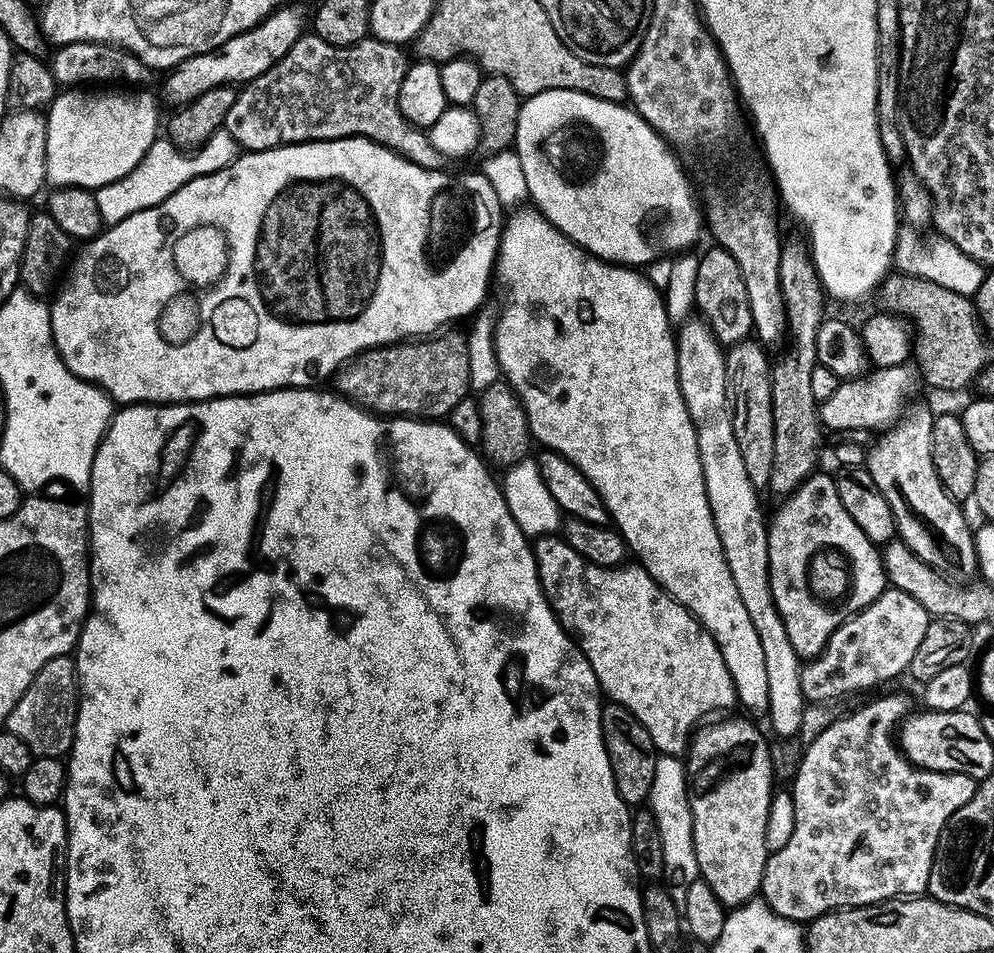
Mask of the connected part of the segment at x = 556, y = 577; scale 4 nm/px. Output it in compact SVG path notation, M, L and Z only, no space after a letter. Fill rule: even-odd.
M556 536L539 537L539 539L535 541L534 551L536 554L538 574L540 575L540 585L542 586L544 596L548 600L549 606L552 607L552 613L556 615L556 620L563 626L565 632L571 636L573 642L579 646L582 650L582 654L590 662L590 666L594 670L594 674L600 683L601 693L603 693L611 703L621 704L626 710L630 710L630 714L634 714L634 718L638 718L638 722L642 722L642 726L646 726L647 732L650 733L650 738L654 738L654 746L656 747L657 753L666 756L675 756L677 758L683 757L685 753L689 751L694 739L694 733L709 719L707 716L710 715L711 712L724 712L720 714L728 714L731 713L728 711L730 711L732 707L734 709L737 707L738 701L736 698L734 678L722 658L722 650L716 644L716 639L714 639L711 632L707 632L706 629L700 625L700 621L684 609L643 566L635 566L636 568L628 568L629 566L599 568L590 562L586 562L586 558L582 558L582 554L575 552L564 539L557 538Z

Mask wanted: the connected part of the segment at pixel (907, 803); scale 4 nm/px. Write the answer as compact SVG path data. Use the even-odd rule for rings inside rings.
M890 696L886 702L872 702L856 714L839 717L828 730L818 736L816 741L804 748L806 750L804 757L800 760L800 769L796 772L796 781L790 785L794 798L794 834L785 848L769 855L764 875L762 899L764 903L770 905L774 914L804 926L830 912L839 912L845 908L869 908L871 904L884 904L888 900L901 898L920 898L927 893L942 834L950 818L954 818L954 814L958 814L958 810L962 810L962 806L966 806L966 802L974 798L978 784L977 781L962 774L925 772L923 768L913 768L912 763L904 759L894 747L894 741L899 724L907 720L913 710L912 700L908 696Z

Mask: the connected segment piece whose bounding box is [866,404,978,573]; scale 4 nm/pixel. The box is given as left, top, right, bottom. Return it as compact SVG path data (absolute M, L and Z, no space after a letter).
M920 404L917 408L909 407L891 428L879 437L880 441L866 452L866 467L874 478L878 490L890 502L890 510L894 510L896 530L899 539L908 545L909 550L922 562L940 570L948 563L952 568L961 568L964 572L975 573L978 568L976 550L978 541L972 537L972 528L964 517L961 505L954 498L950 498L948 491L942 486L938 478L938 470L934 470L934 422L936 416L926 405Z

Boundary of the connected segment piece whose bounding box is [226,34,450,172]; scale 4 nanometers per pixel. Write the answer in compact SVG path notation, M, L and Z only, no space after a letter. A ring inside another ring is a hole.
M305 34L300 37L299 42L294 46L294 50L290 50L290 54L286 54L286 58L282 58L282 62L278 62L278 66L274 66L274 70L262 74L262 78L255 80L251 86L245 87L237 95L234 110L230 110L228 115L227 132L233 136L245 153L269 152L275 148L289 148L292 144L321 144L331 140L372 140L375 144L381 144L384 148L388 148L394 154L414 162L414 166L422 166L422 170L444 172L449 167L449 160L442 154L438 154L438 149L432 144L431 135L421 128L414 128L399 108L399 94L402 92L403 80L406 78L410 67L410 60L404 57L404 52L405 49L401 45L378 42L371 38L363 40L361 44L355 44L352 48L339 48L338 46L330 46L330 42L322 42L322 38L318 38L314 34Z

